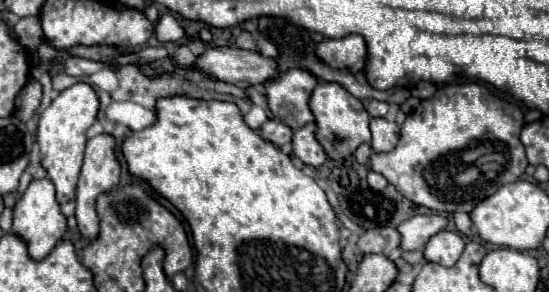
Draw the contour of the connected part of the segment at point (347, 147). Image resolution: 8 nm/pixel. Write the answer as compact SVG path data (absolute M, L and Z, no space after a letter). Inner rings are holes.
M319 83L309 99L311 111L315 115L315 123L317 123L317 141L323 145L323 149L327 151L327 155L331 159L347 159L355 153L355 149L361 143L369 143L371 141L371 131L369 131L369 113L365 111L363 103L349 95L349 91L345 91L339 83Z

